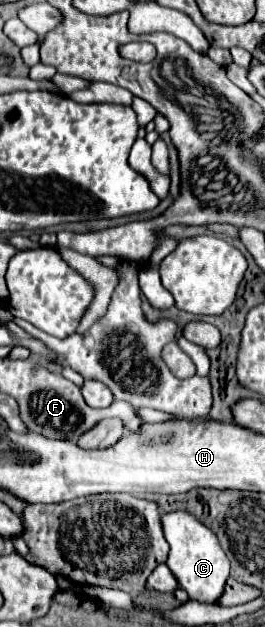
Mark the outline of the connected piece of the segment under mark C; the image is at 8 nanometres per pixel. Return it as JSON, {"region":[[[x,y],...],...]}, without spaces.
{"region":[[[187,512],[163,514],[161,522],[165,540],[171,546],[167,566],[177,578],[179,586],[189,594],[189,600],[197,600],[203,604],[217,604],[229,576],[229,560],[221,550],[217,536]]]}

